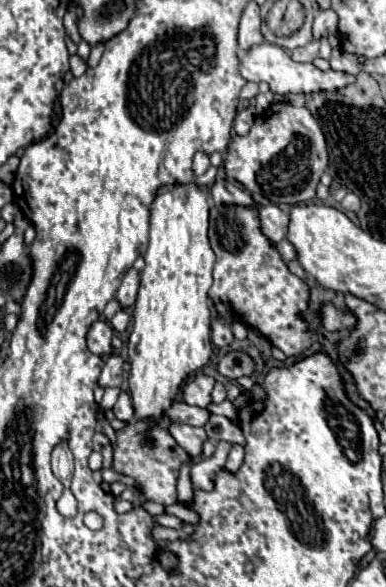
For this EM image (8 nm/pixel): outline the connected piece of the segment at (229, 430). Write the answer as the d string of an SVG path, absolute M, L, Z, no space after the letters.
M211 415L205 423L207 437L211 441L227 441L227 443L239 443L245 445L245 437L241 435L241 429L223 415Z

